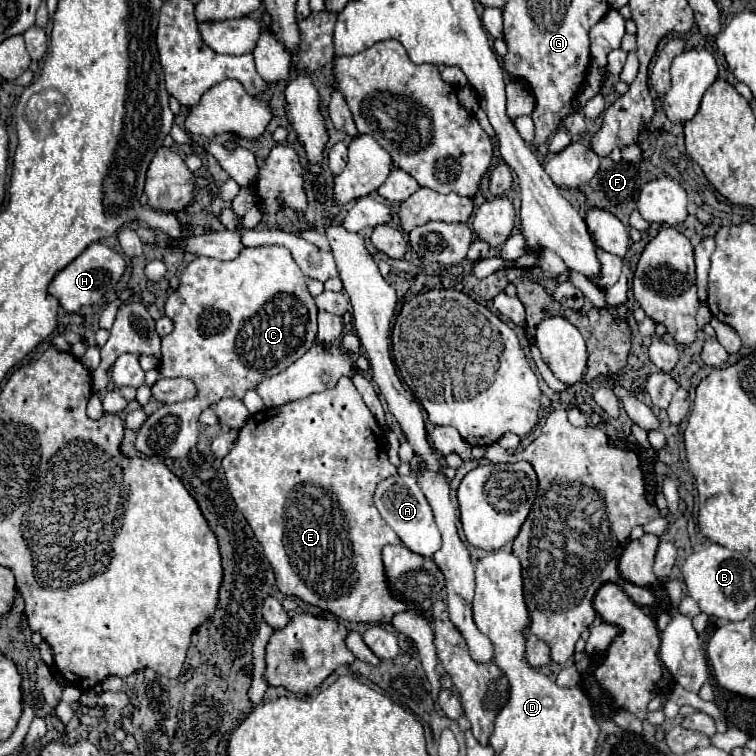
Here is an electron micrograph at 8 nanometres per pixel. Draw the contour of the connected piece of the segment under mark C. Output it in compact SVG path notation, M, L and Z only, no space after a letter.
M258 246L258 248L246 248L238 258L230 260L230 262L222 262L222 260L214 260L214 258L208 258L208 256L200 256L196 258L192 264L188 264L188 268L184 270L182 278L180 278L180 286L178 290L168 296L166 300L166 306L164 306L164 314L168 318L174 320L174 330L172 334L164 336L162 338L162 358L160 358L160 374L162 376L184 376L184 378L190 378L194 384L196 384L196 398L192 400L184 400L184 402L176 402L176 404L161 405L157 410L154 410L148 420L142 424L142 428L138 430L138 438L136 438L136 448L146 454L146 456L168 456L168 458L184 458L186 452L190 452L196 442L198 442L198 418L200 414L210 408L212 404L216 404L220 398L236 398L236 400L242 400L244 394L254 388L260 380L268 378L268 376L274 376L282 370L286 370L292 362L296 362L296 358L304 356L314 340L316 340L316 304L314 304L314 298L310 296L308 288L306 288L306 276L302 274L300 266L294 262L292 254L288 248L282 248L282 246Z

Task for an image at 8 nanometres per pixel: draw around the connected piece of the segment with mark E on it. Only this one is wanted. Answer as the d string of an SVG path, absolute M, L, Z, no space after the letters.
M340 378L334 388L322 390L320 394L310 394L308 398L294 400L294 402L288 402L284 406L278 406L278 408L266 408L266 410L260 410L260 412L252 414L248 418L248 422L240 428L238 440L234 442L232 450L222 460L222 468L224 468L224 474L226 474L228 490L230 490L232 498L234 498L234 502L236 502L236 508L244 514L244 518L250 524L250 528L254 530L254 536L262 544L264 556L266 556L268 564L274 570L276 586L278 586L278 590L282 594L286 594L286 596L292 594L292 596L304 600L306 604L314 604L314 606L318 606L318 608L322 608L326 612L332 612L334 616L338 616L342 620L348 620L348 622L370 622L370 624L378 622L378 624L388 624L390 618L396 612L404 612L408 608L420 608L418 604L406 604L406 602L394 598L390 594L390 590L388 590L388 584L386 584L386 574L384 574L384 564L382 564L382 548L386 544L400 544L400 538L380 518L380 512L374 506L374 490L376 490L378 482L382 482L388 476L396 476L398 470L388 460L384 430L378 426L374 414L368 410L368 406L364 404L360 392L354 388L350 378Z

